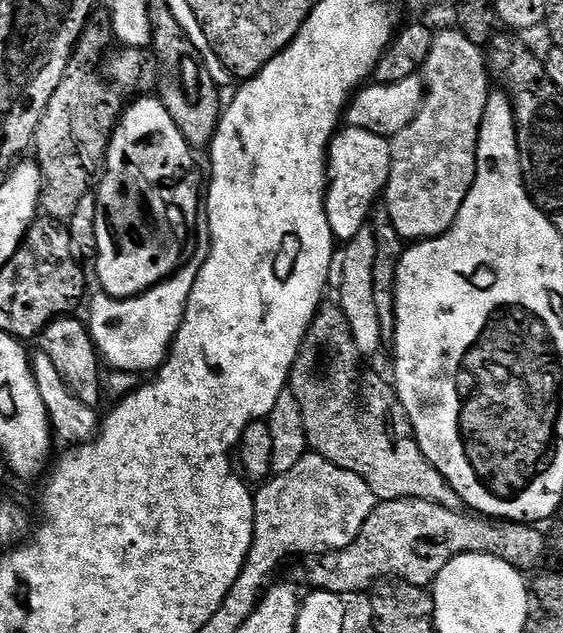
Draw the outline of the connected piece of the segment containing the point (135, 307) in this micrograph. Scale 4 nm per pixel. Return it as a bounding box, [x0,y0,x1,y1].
[86,203,211,374]

